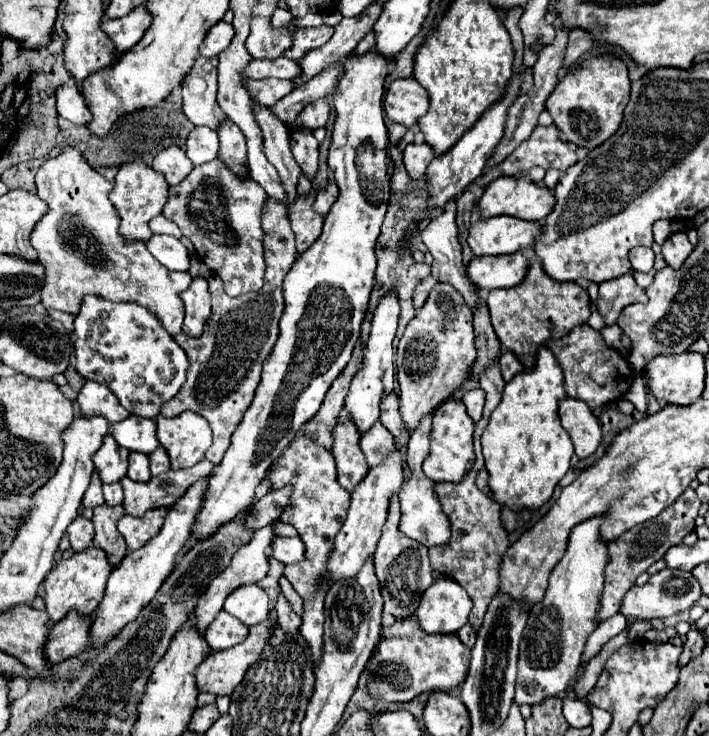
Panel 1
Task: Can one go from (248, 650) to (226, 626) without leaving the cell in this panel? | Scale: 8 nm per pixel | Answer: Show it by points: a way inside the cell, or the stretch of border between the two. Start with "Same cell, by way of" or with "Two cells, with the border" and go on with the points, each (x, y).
Two cells, with the border (211, 651), (219, 652), (220, 650), (227, 650), (228, 648), (232, 648), (232, 646), (236, 646), (236, 644), (241, 644), (248, 637), (250, 629)

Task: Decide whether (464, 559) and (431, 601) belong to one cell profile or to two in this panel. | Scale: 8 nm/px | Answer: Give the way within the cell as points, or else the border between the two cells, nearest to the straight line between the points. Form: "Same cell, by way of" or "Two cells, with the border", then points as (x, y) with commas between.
Two cells, with the border (441, 576), (447, 576), (452, 578), (452, 580), (456, 580), (468, 592), (468, 596), (470, 596), (473, 602), (468, 623)

